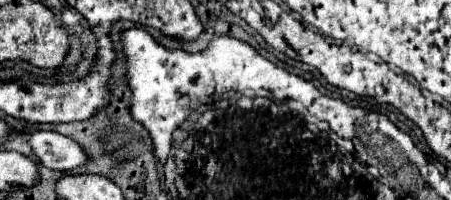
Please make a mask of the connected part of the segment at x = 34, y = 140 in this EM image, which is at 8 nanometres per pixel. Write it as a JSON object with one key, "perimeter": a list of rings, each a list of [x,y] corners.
{"perimeter":[[[33,131],[29,135],[29,145],[37,161],[49,169],[71,171],[87,161],[85,151],[57,131]]]}

